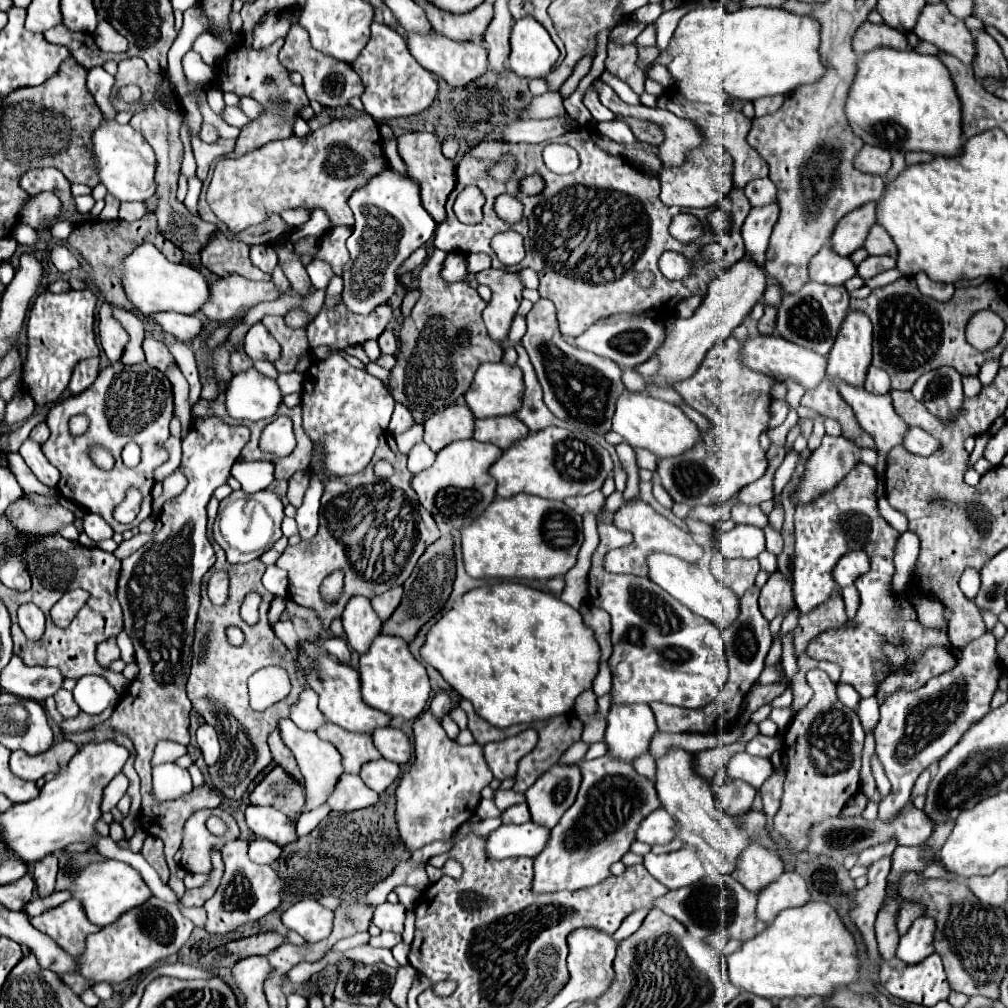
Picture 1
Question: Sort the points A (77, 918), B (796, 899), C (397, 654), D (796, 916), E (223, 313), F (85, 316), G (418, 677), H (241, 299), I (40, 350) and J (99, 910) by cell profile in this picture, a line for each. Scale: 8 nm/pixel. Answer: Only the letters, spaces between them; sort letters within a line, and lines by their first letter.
A
B
C G
D
E H
F I
J

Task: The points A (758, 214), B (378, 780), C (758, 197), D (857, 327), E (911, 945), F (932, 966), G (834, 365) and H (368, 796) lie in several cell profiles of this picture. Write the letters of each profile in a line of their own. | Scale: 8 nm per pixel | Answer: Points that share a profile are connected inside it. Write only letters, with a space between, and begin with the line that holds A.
A
B
C
D G
E
F
H

